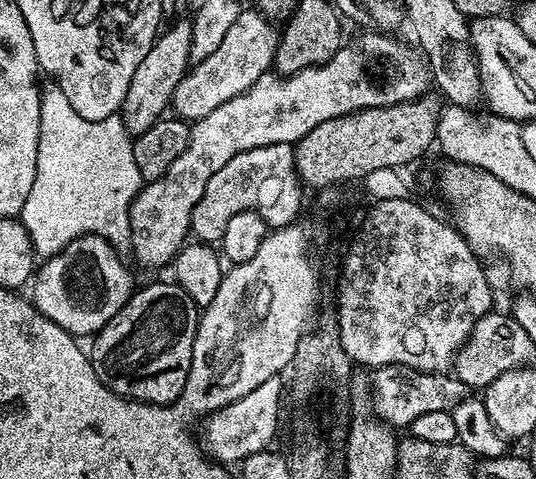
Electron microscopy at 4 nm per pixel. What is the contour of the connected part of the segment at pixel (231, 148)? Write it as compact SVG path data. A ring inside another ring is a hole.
M366 30L361 34L363 36L356 37L351 44L349 41L338 48L336 54L332 54L332 58L322 64L286 75L275 74L273 71L264 73L256 78L256 82L252 82L252 86L248 86L248 90L244 90L244 94L228 98L228 102L224 102L224 106L216 106L212 114L204 114L204 118L193 121L190 141L184 154L180 154L180 158L176 158L176 162L168 166L161 178L143 183L130 207L132 245L134 244L134 256L140 263L158 268L161 264L169 265L173 261L191 235L192 210L196 202L200 202L200 194L204 194L208 178L212 178L212 174L216 174L216 170L220 170L224 162L236 158L236 154L273 144L293 146L300 138L304 138L304 134L308 134L308 130L320 126L320 122L328 122L328 118L340 118L344 114L352 114L365 108L396 106L400 102L427 95L426 83L428 86L432 77L425 59L414 48L415 53L408 45L393 40L393 35L383 34L381 31Z

